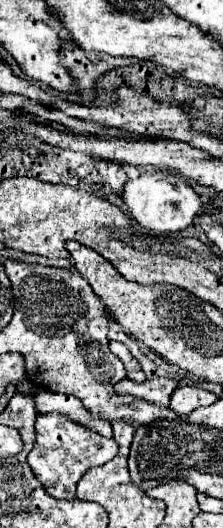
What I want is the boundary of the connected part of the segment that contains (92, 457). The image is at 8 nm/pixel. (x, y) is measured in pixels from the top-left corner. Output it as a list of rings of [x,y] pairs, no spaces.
[[[59,413],[37,415],[35,429],[37,429],[37,441],[31,453],[27,455],[27,463],[35,473],[37,481],[55,499],[75,499],[75,487],[79,479],[85,475],[85,471],[103,465],[117,455],[117,443],[113,439],[101,437],[99,433],[81,427]]]

